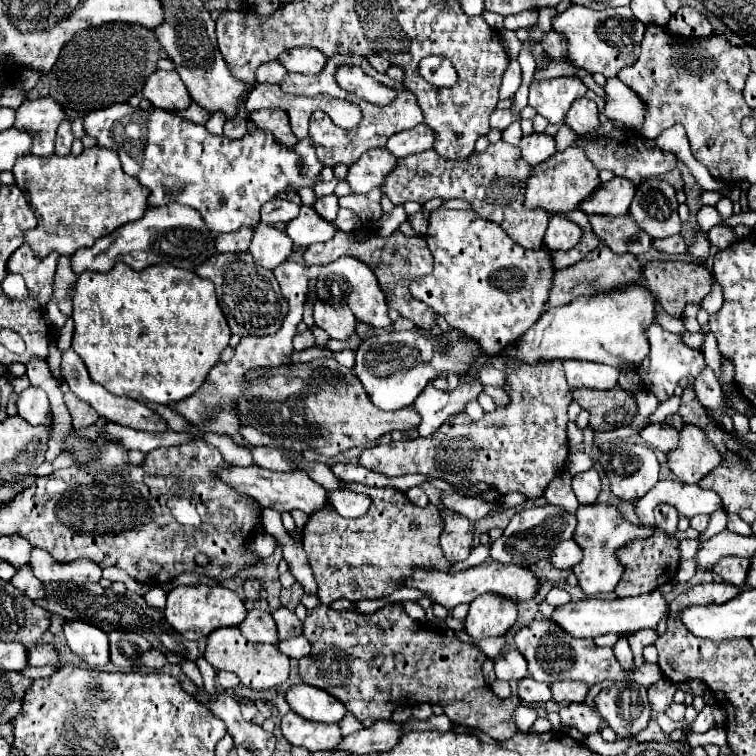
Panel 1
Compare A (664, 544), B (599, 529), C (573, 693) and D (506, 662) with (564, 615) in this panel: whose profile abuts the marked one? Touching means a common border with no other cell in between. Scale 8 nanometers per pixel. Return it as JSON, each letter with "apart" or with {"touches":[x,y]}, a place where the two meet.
{"A":{"touches":[636,595]},"B":{"touches":[596,595]},"C":"apart","D":"apart"}

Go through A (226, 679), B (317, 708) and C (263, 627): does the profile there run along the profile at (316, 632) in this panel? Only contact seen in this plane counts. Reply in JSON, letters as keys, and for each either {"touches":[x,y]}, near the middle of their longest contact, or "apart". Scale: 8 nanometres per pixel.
{"A":"apart","B":{"touches":[328,693]},"C":"apart"}

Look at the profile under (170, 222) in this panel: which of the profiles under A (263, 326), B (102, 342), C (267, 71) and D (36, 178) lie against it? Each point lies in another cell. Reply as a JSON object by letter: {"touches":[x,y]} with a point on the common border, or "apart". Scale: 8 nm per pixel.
{"A":{"touches":[206,259]},"B":{"touches":[137,269]},"C":"apart","D":{"touches":[110,232]}}

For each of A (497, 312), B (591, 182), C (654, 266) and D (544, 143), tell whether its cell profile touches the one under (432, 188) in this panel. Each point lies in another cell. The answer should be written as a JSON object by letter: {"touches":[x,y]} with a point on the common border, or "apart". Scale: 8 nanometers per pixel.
{"A":{"touches":[505,231]},"B":{"touches":[523,196]},"C":"apart","D":{"touches":[523,157]}}

